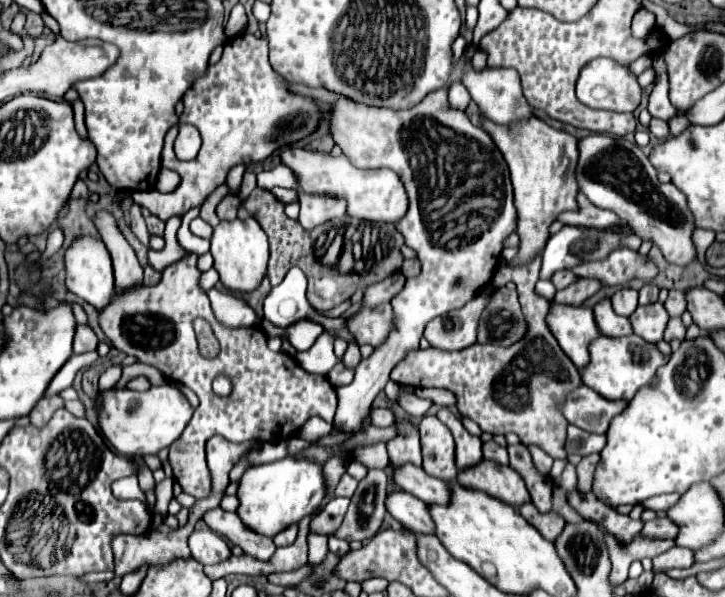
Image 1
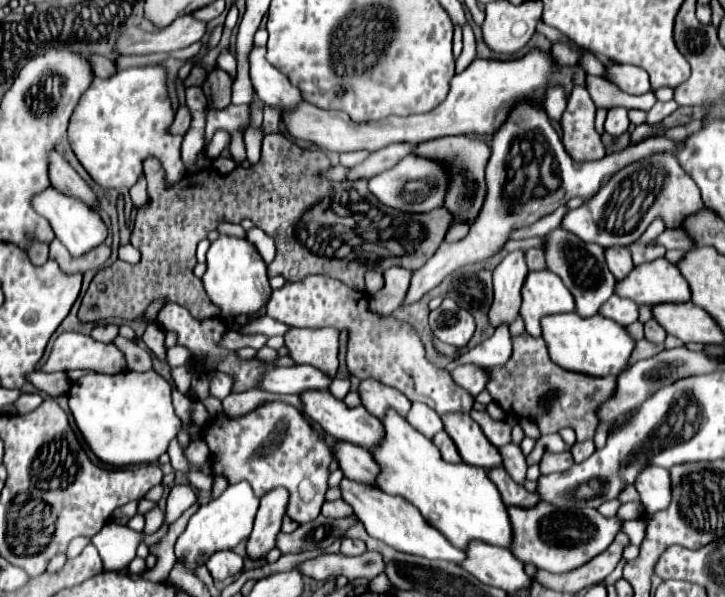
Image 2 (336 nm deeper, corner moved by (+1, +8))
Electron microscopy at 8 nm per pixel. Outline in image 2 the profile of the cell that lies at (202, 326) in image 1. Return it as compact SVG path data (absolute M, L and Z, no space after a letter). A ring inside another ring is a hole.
M268 134L264 138L262 158L252 168L238 166L226 176L214 168L204 168L202 172L186 174L174 190L164 188L158 160L146 160L144 172L150 200L138 208L130 238L142 252L142 260L138 264L114 262L110 268L100 270L82 298L78 310L80 322L98 322L110 316L134 320L144 316L148 304L158 296L166 296L170 302L188 308L192 316L220 316L220 308L208 298L202 280L192 276L192 260L196 258L198 242L210 230L216 230L222 220L238 224L250 218L272 236L276 240L276 260L268 264L268 278L284 276L288 282L304 280L310 274L324 274L344 282L352 290L366 292L366 272L374 270L382 274L392 266L414 272L434 256L450 228L452 216L446 208L434 208L426 214L402 214L380 204L378 216L378 200L362 188L362 180L344 188L344 182L332 186L316 178L316 172L328 166L330 162L322 150L304 150L284 134ZM304 180L320 182L310 182L302 190L300 182Z

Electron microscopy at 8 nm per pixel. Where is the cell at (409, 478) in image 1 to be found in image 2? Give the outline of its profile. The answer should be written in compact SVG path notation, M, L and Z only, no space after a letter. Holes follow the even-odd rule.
M328 390L322 392L302 392L302 402L304 402L304 410L306 414L316 420L328 434L332 434L338 440L350 442L350 444L358 444L362 448L374 450L382 444L384 440L384 426L376 416L370 416L370 412L366 412L364 406L358 408L348 408L342 400L336 400Z

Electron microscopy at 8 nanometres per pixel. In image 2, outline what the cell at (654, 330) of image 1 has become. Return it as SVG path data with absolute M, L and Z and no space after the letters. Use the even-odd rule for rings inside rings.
M612 296L604 306L602 306L602 316L622 324L622 326L630 326L632 322L638 320L638 304L634 300L628 298L620 298L620 296Z

